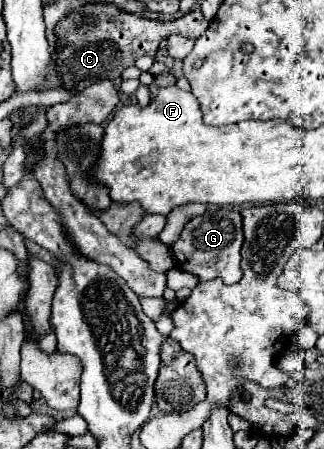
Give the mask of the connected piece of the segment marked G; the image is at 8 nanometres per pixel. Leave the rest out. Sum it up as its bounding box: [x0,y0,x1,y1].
[171,207,243,283]

